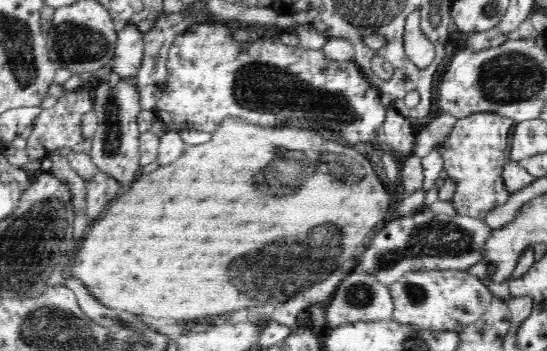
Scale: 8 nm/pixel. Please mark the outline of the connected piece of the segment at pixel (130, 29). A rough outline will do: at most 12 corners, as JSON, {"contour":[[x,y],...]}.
{"contour":[[134,24],[117,33],[111,72],[132,77],[143,60],[144,33]]}

